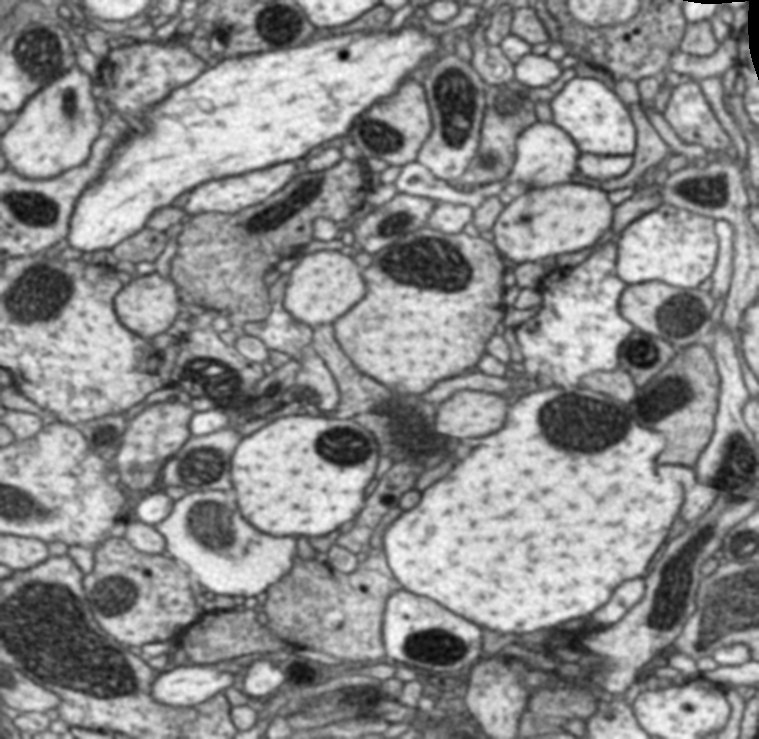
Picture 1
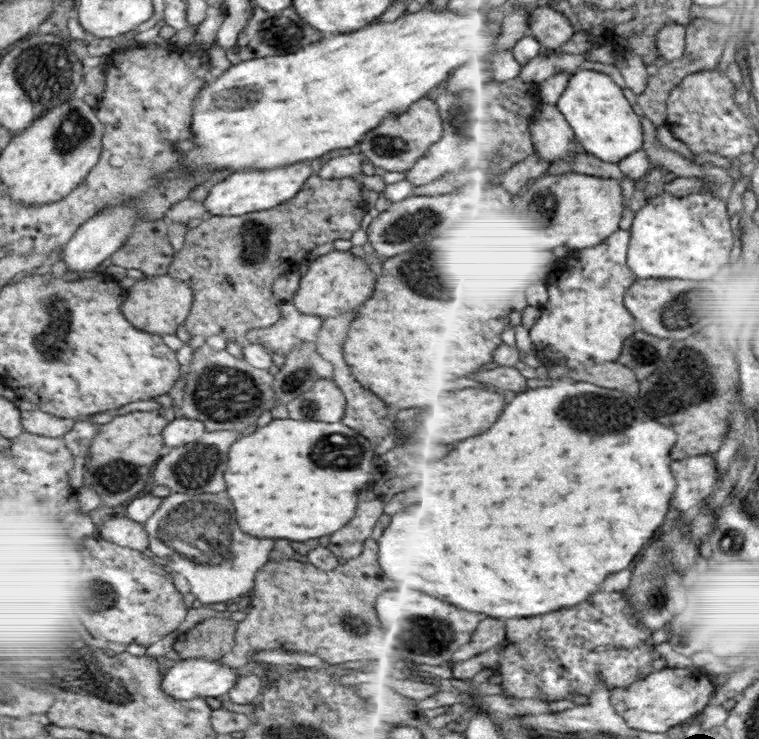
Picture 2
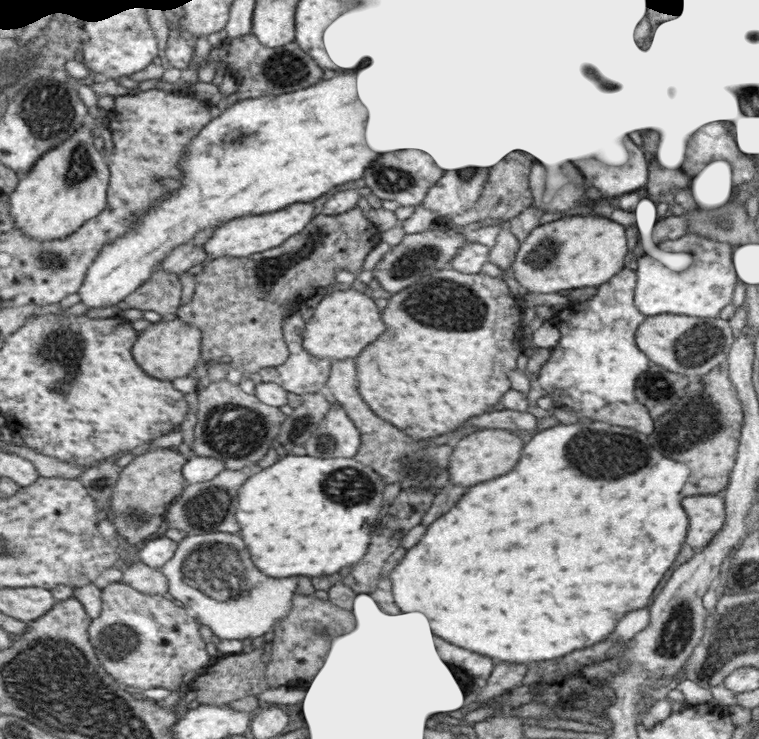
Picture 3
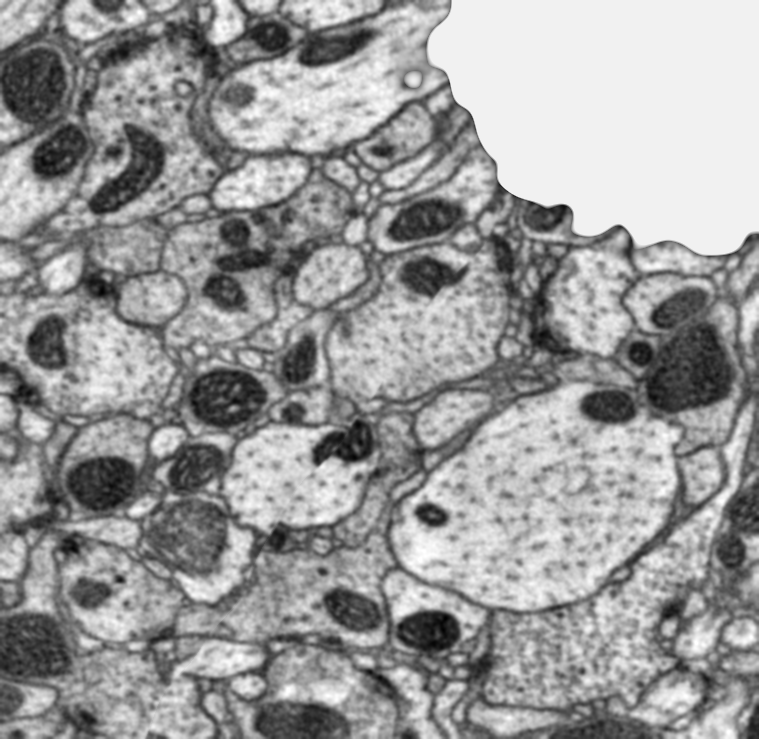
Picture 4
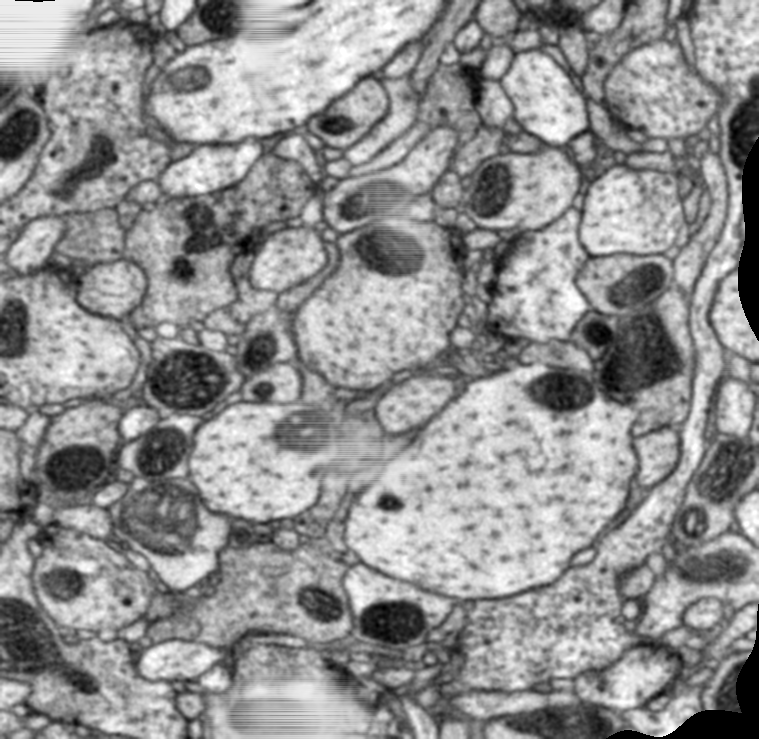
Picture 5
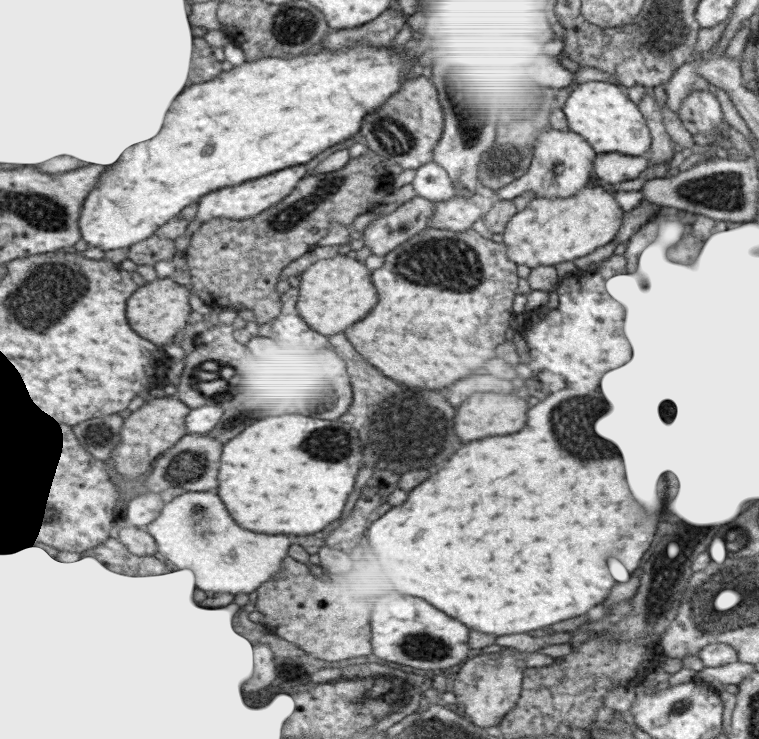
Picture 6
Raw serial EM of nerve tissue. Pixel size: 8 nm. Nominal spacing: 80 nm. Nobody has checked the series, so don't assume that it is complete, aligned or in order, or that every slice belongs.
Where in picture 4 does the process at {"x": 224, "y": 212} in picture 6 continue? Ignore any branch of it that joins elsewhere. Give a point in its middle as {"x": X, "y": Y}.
{"x": 262, "y": 181}

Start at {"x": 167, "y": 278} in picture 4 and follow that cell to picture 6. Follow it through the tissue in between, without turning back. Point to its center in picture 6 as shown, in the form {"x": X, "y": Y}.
{"x": 161, "y": 310}

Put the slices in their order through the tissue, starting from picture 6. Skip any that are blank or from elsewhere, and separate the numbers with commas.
6, 1, 3, 2, 5, 4

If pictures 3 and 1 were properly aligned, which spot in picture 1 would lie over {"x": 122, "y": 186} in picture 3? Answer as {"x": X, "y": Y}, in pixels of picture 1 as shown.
{"x": 108, "y": 136}

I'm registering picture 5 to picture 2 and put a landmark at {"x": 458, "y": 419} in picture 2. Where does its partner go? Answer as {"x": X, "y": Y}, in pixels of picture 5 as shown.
{"x": 418, "y": 406}

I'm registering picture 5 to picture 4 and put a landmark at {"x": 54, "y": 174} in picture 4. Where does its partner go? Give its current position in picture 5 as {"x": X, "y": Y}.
{"x": 9, "y": 165}

